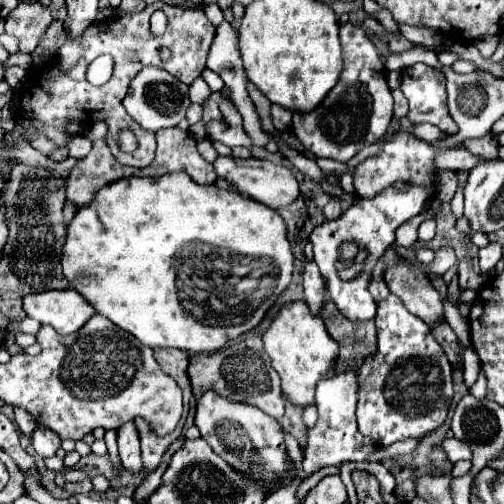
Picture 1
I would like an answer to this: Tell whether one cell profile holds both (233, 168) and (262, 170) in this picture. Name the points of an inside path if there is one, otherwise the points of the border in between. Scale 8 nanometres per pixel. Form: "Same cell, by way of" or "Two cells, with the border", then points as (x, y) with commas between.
Same cell, by way of (247, 170)

